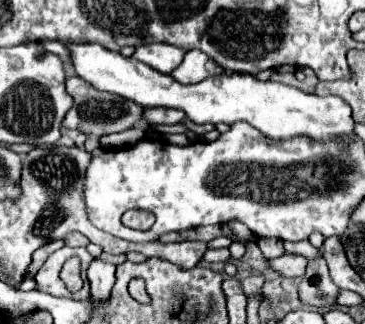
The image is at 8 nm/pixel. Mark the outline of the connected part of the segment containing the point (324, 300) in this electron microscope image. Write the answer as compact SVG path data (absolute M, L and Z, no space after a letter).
M322 256L308 260L306 274L300 284L300 300L318 308L330 308L336 304L338 286L328 276L328 266Z

